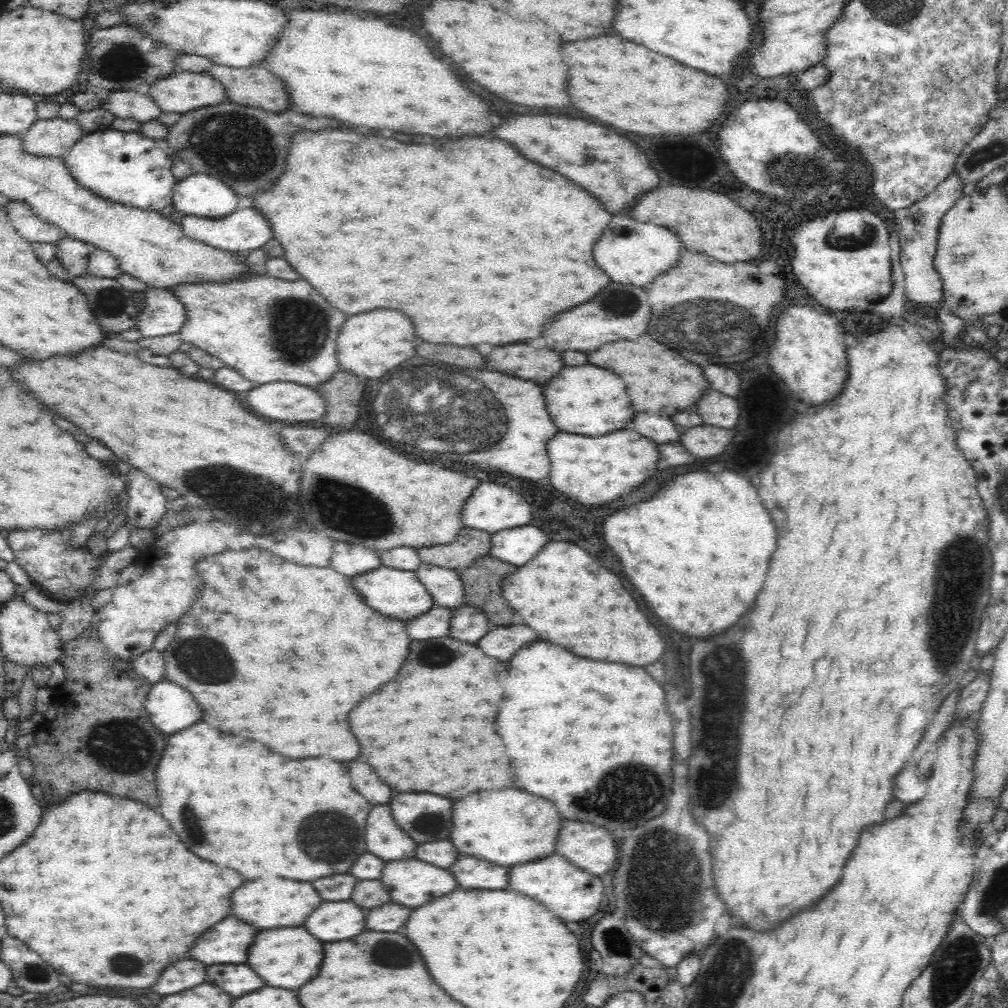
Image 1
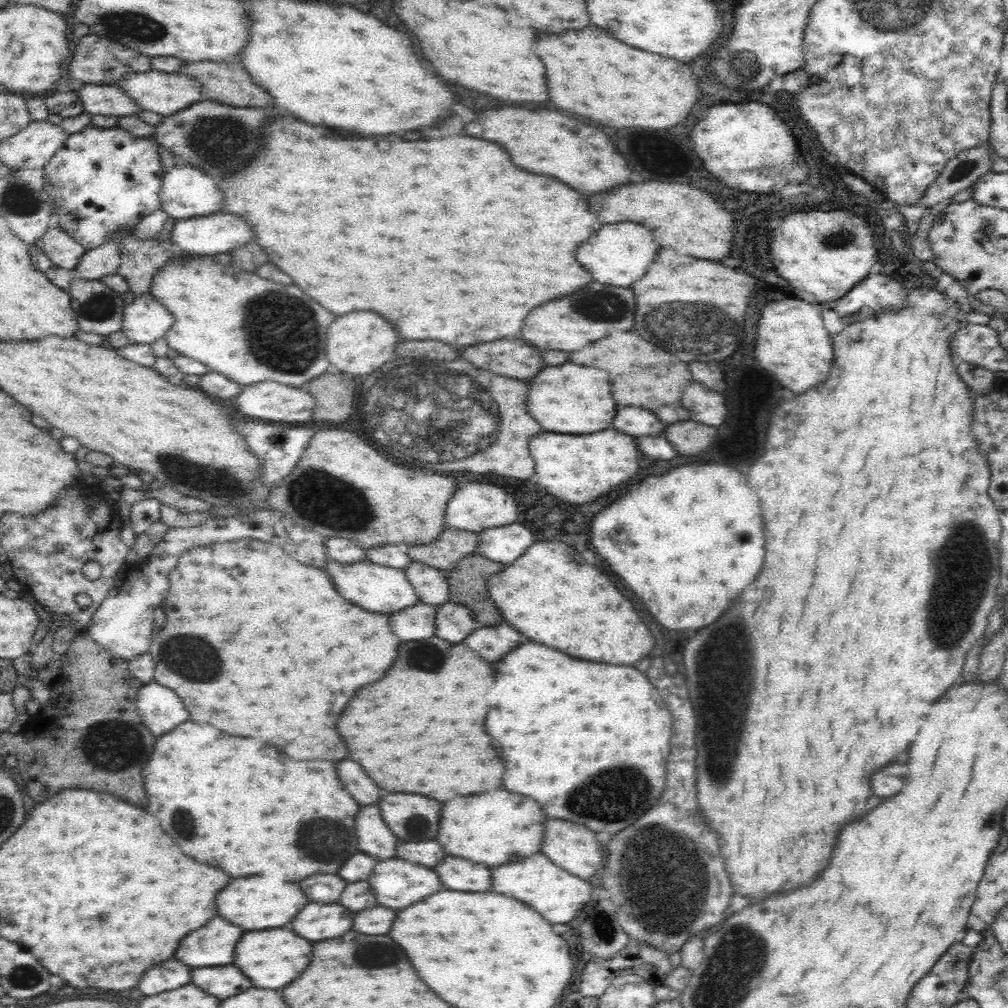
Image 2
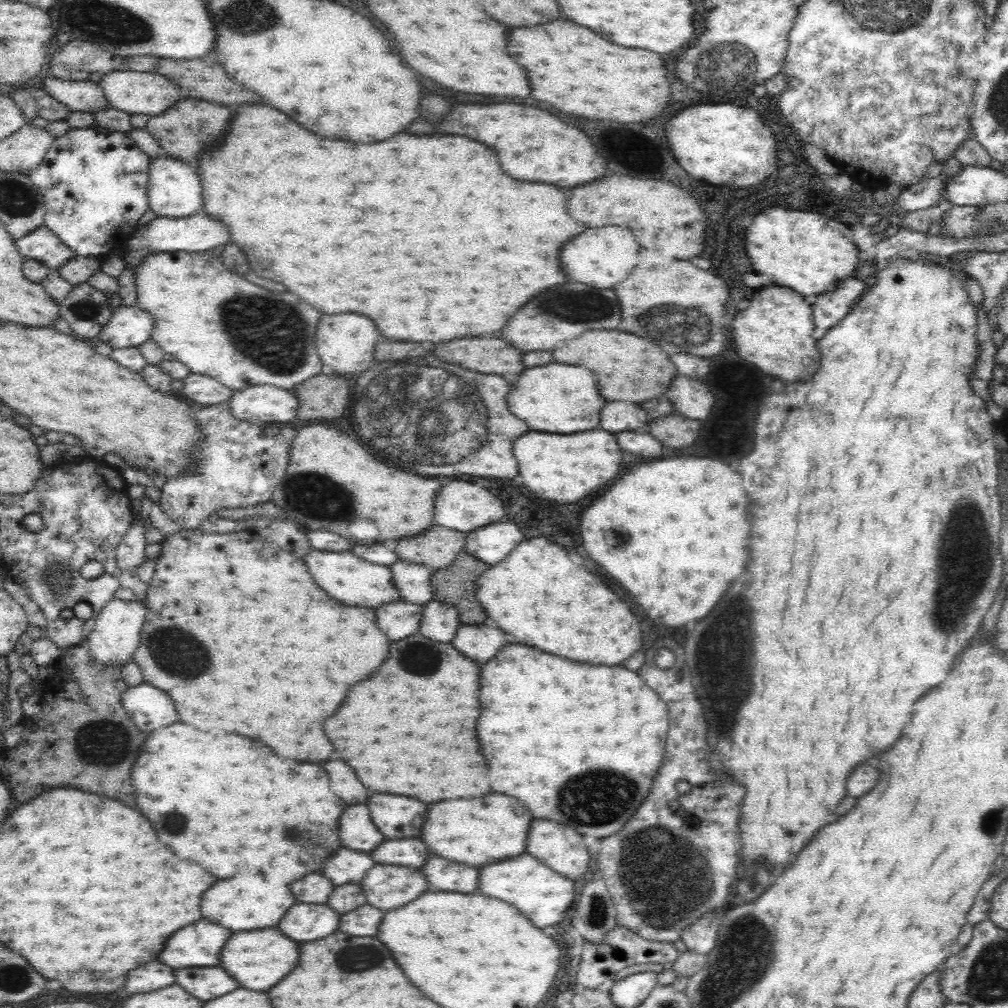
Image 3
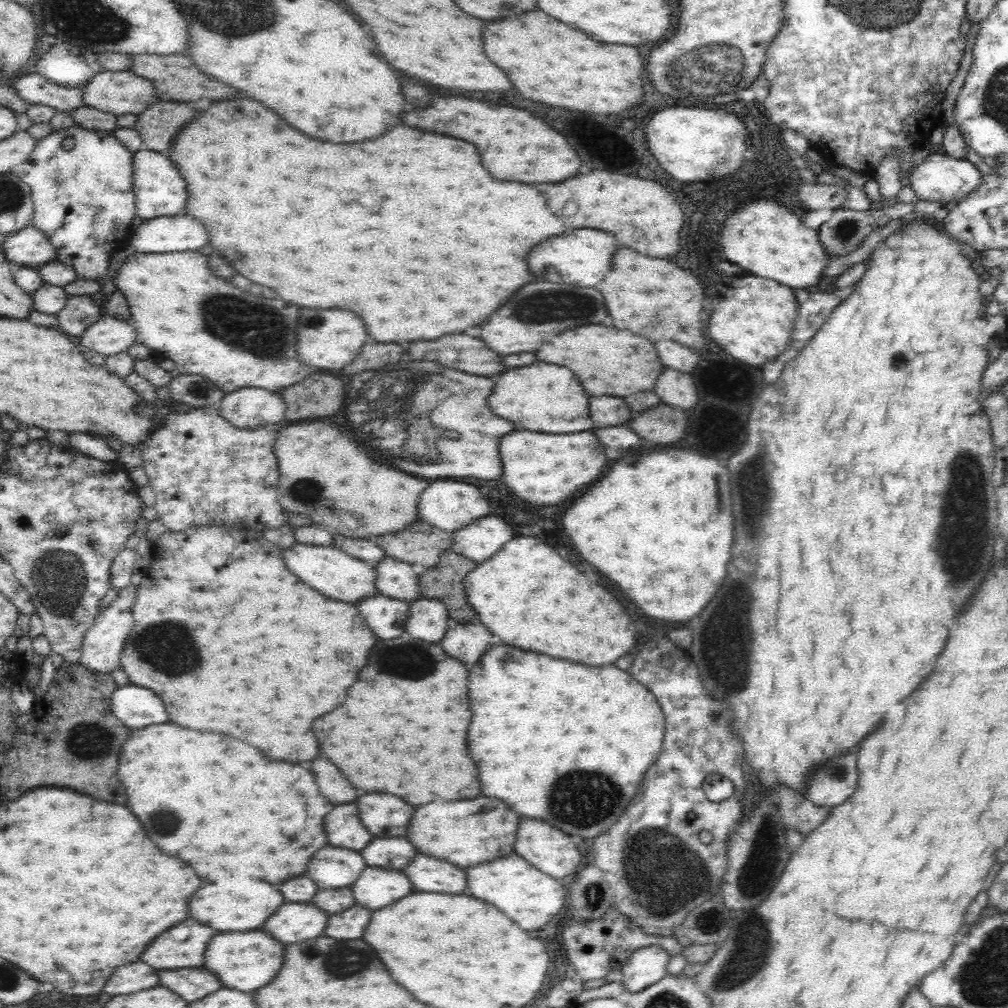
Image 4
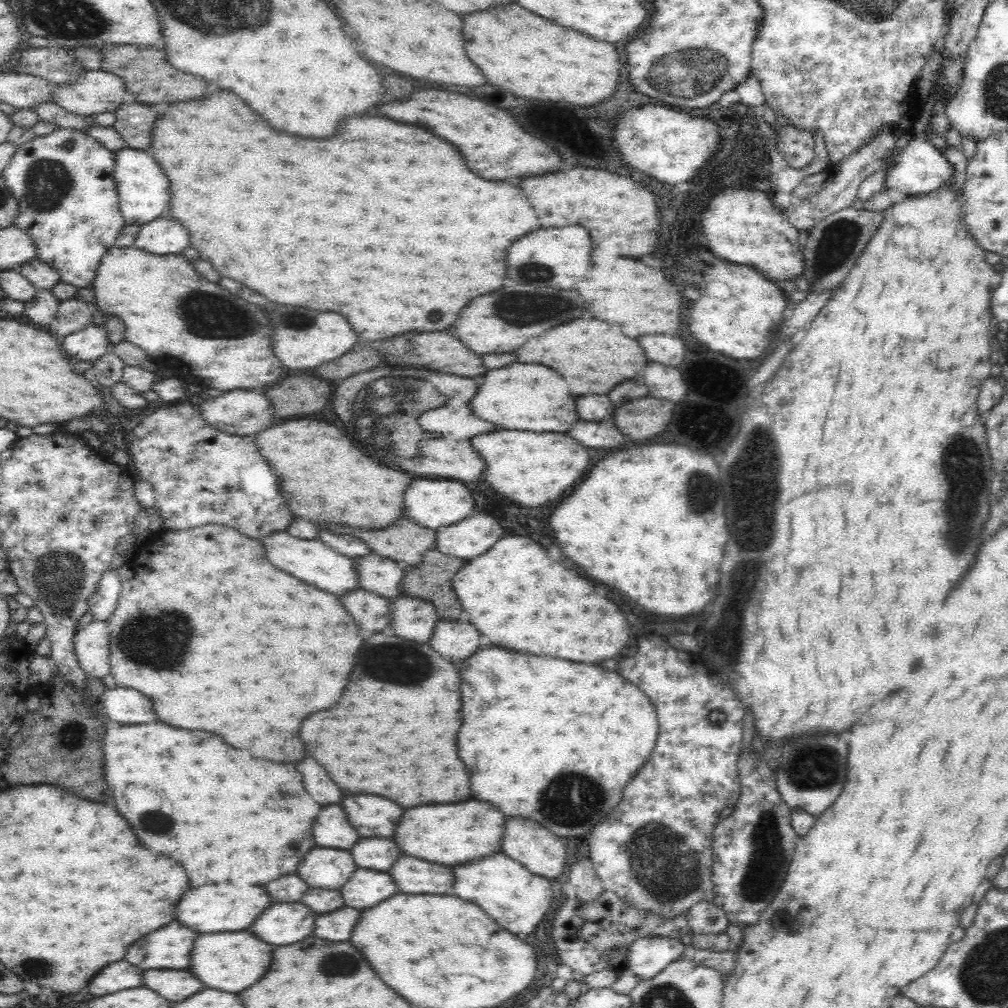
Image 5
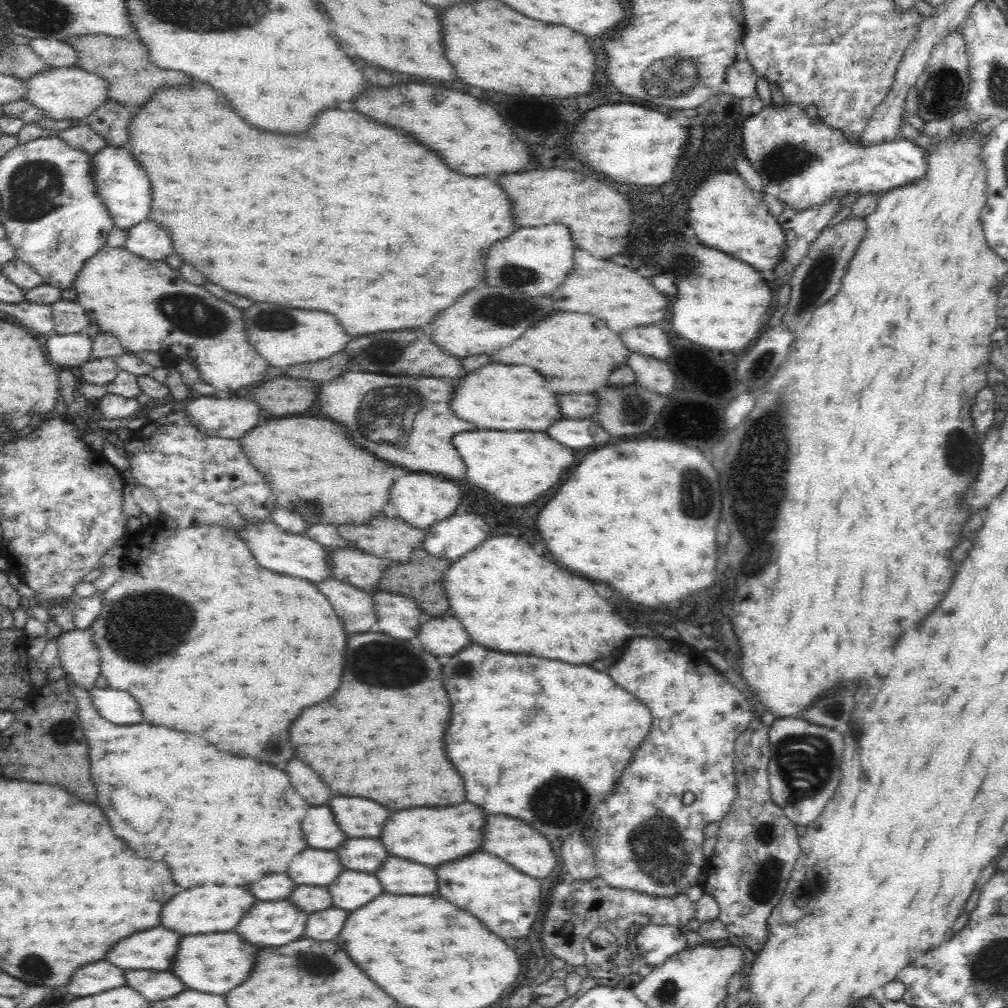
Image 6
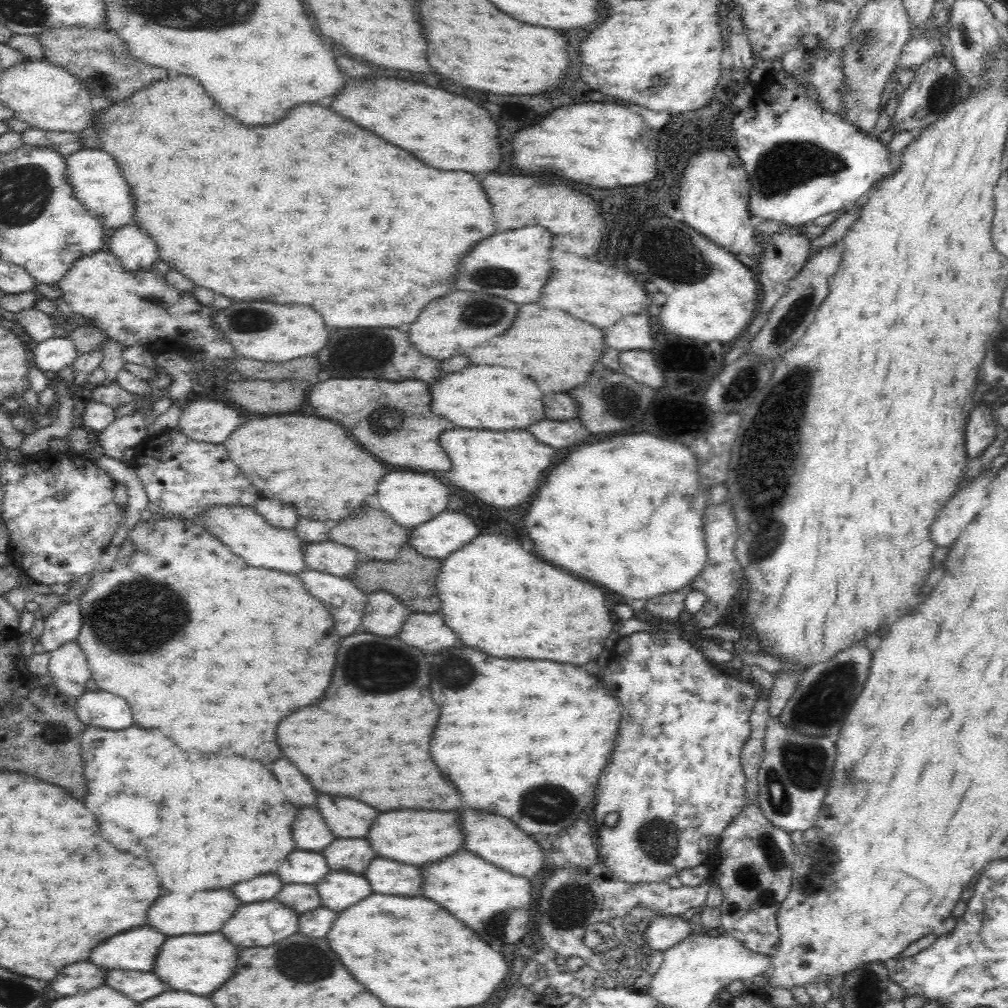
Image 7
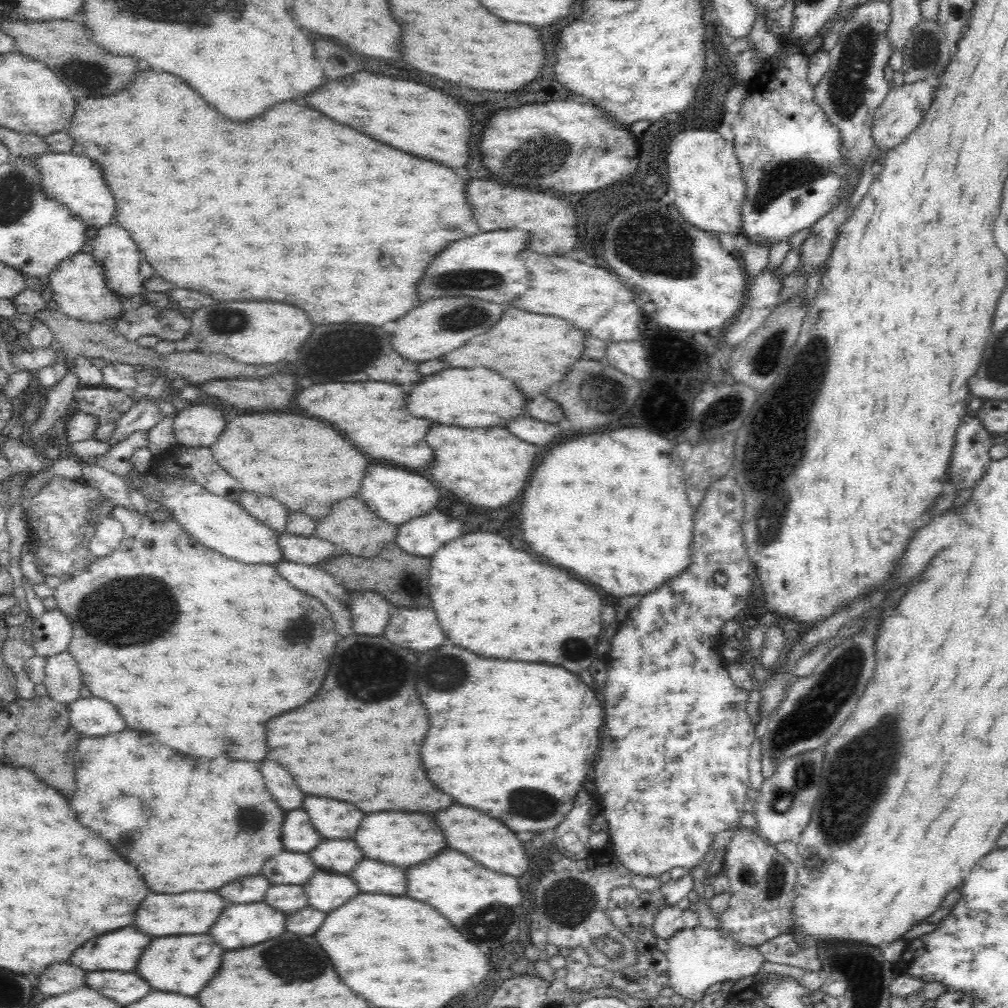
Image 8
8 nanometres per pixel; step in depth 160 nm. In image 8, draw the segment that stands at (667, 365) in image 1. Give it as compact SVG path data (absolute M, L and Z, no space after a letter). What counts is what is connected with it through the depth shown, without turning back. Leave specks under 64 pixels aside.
M508 308L498 324L494 324L488 332L470 338L470 342L458 346L458 350L444 354L442 360L452 368L484 366L494 372L512 372L502 376L510 378L526 398L532 398L536 394L544 394L552 382L564 378L568 366L576 362L584 352L582 338L584 332L572 328L568 322L562 322L562 318L550 318L518 308Z

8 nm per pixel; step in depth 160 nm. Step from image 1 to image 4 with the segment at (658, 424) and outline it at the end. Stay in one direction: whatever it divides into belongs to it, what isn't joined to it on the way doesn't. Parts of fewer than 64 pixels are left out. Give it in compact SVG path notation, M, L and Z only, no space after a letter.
M600 396L600 398L590 398L590 416L596 428L606 428L606 426L618 426L626 424L632 414L622 398L612 398L612 396Z

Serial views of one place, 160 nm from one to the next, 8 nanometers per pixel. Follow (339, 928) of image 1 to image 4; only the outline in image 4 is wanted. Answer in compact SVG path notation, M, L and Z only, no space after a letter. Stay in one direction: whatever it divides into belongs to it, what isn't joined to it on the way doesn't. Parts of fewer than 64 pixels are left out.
M312 902L282 904L282 908L262 924L262 930L282 944L294 944L318 938L326 928L328 915Z

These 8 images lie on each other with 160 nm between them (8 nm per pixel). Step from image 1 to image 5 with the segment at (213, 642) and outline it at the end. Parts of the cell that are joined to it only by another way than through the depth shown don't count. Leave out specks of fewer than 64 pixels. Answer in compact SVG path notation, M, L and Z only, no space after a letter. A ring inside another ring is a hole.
M207 524L186 530L164 529L162 534L154 536L152 542L144 542L144 544L136 550L136 554L131 554L128 563L134 571L134 576L132 576L130 580L122 582L122 591L118 594L118 600L116 600L114 612L112 612L110 618L106 620L106 625L108 625L108 648L110 651L109 673L114 677L116 686L136 689L140 691L142 695L146 695L146 697L150 699L150 703L152 703L152 708L156 710L156 716L160 718L160 722L170 724L170 726L174 726L174 728L186 728L186 730L208 730L208 732L212 732L212 734L216 734L216 736L222 736L222 740L224 740L226 744L230 744L232 748L244 748L244 750L250 750L252 756L264 756L264 758L268 758L268 760L272 760L272 762L298 762L298 760L302 760L302 756L304 756L304 744L302 744L300 738L298 738L300 722L302 722L304 718L308 718L312 712L318 712L318 710L330 708L332 704L336 704L336 702L342 698L342 690L344 690L344 686L346 686L346 682L348 682L348 676L350 676L350 670L352 670L352 666L354 666L354 662L356 662L356 652L358 652L358 648L360 648L360 644L362 644L362 638L360 638L360 634L358 634L358 625L356 625L352 616L348 614L348 611L342 607L340 599L338 599L335 594L322 591L311 585L308 586L308 584L304 584L303 580L296 580L294 576L286 574L286 571L282 572L282 570L274 568L274 566L268 562L268 559L264 558L264 545L262 545L260 538L244 536L236 529L230 528L226 525ZM160 610L162 610L162 612L164 612L164 610L178 610L178 612L182 612L182 628L176 628L176 632L168 634L168 636L166 636L166 644L162 644L162 648L160 648Z

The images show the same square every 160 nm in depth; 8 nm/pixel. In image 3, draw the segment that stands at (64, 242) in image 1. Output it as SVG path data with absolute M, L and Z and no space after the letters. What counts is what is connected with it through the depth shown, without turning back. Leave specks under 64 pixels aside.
M44 225L30 230L26 236L14 240L14 247L26 260L36 260L52 270L73 258L72 251Z

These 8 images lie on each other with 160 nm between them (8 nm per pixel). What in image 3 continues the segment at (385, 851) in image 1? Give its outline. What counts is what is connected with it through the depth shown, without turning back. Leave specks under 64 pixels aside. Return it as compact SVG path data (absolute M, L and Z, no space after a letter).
M364 804L358 806L348 806L338 822L338 836L340 836L340 846L350 850L370 853L384 838L372 824L368 816L368 808Z

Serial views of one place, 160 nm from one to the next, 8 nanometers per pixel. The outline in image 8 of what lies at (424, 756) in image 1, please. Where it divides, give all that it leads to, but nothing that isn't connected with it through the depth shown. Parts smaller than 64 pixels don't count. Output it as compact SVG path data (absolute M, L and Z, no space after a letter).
M324 684L306 706L294 708L292 712L270 718L266 724L266 746L268 754L274 756L296 780L300 790L308 796L328 796L342 802L358 806L362 812L382 812L382 810L418 810L418 812L438 812L454 804L454 800L440 790L436 790L422 766L420 766L420 746L428 730L428 714L420 704L420 710L414 710L414 694L398 694L380 702L362 702L348 690L334 686L324 694Z

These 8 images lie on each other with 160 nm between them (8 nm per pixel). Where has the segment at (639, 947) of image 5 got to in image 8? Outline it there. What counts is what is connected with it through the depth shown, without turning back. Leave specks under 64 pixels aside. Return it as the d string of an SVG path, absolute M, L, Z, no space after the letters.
M686 904L666 906L656 915L653 931L655 936L662 939L670 939L674 934L686 928L698 926L699 922L694 910Z

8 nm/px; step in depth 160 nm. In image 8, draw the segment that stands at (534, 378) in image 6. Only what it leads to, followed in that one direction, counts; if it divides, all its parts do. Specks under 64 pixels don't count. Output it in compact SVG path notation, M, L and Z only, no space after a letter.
M486 368L470 370L442 370L420 382L408 392L406 410L416 418L426 418L444 426L458 428L488 428L503 426L504 422L516 418L524 412L524 396L514 388L514 384L502 378L498 372Z

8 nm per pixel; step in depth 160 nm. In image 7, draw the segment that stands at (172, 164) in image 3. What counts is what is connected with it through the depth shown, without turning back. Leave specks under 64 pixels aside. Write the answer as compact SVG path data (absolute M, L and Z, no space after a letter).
M81 148L78 152L73 152L66 156L66 177L68 183L72 185L74 197L90 211L94 217L102 223L105 229L122 228L130 225L132 214L134 214L134 202L132 196L128 194L128 186L122 178L116 160L100 152L100 149Z

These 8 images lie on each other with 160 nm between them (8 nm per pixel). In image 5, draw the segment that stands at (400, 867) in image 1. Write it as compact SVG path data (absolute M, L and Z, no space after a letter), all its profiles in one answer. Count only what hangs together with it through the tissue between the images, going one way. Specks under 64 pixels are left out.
M361 868L354 870L350 880L344 886L340 886L339 891L344 907L350 906L358 910L370 908L398 892L396 884L386 872Z

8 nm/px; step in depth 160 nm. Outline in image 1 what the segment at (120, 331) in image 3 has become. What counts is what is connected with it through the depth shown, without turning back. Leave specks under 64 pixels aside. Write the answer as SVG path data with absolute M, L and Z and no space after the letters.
M148 287L143 292L145 297L133 328L139 330L144 338L178 333L182 324L186 322L184 305L169 289Z

